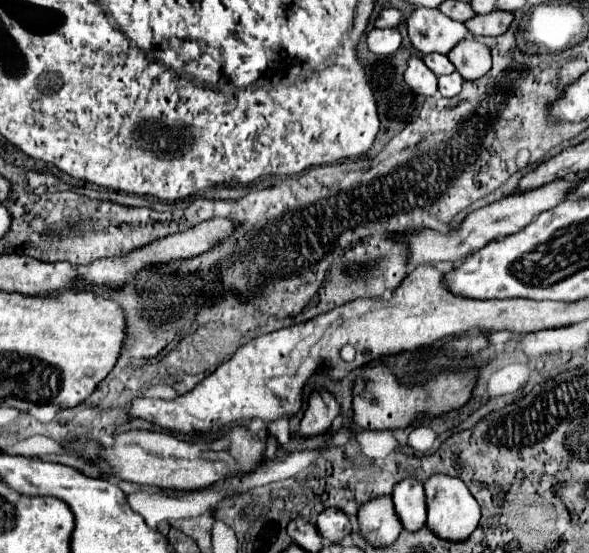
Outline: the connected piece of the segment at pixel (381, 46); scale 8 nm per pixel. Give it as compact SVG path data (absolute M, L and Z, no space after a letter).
M373 29L367 35L367 45L377 55L391 55L403 43L403 37L397 29Z

